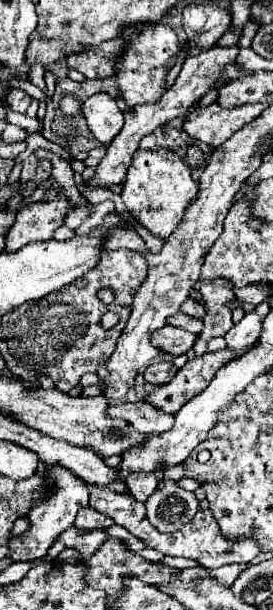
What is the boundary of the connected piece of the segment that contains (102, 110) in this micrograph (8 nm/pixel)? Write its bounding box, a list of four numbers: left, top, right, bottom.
[83,92,123,144]

